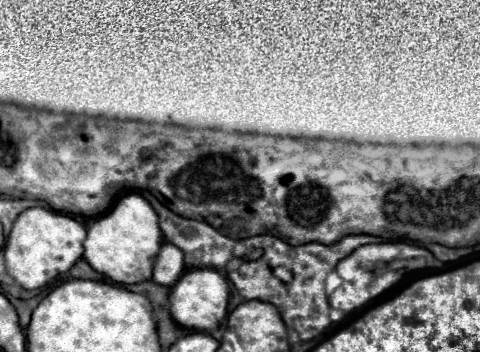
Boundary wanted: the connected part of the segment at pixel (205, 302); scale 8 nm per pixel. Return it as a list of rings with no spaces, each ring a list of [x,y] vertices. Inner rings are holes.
[[[194,268],[194,270],[184,272],[180,280],[172,286],[170,312],[178,324],[208,332],[224,320],[228,312],[228,296],[230,296],[228,282],[220,272],[216,272],[214,268]]]

